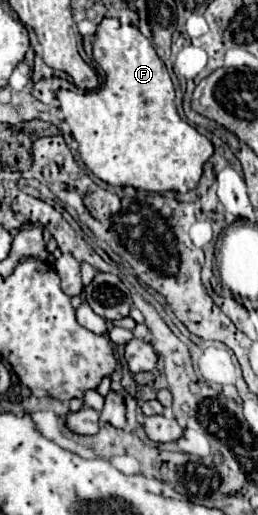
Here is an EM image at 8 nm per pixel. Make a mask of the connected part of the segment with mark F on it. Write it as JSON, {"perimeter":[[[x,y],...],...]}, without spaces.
{"perimeter":[[[102,19],[100,25],[98,25],[98,31],[96,31],[96,41],[94,41],[94,61],[104,69],[106,73],[106,81],[102,84],[100,89],[96,91],[89,91],[85,93],[76,93],[72,91],[66,91],[66,89],[58,89],[56,97],[60,101],[60,109],[64,113],[64,119],[66,123],[70,125],[72,129],[72,137],[78,141],[78,153],[80,153],[80,159],[84,161],[84,165],[102,181],[110,183],[110,185],[132,185],[134,189],[142,189],[142,191],[178,191],[178,193],[186,193],[190,189],[196,189],[198,181],[200,181],[200,175],[202,175],[202,167],[204,163],[210,159],[214,147],[212,147],[212,141],[204,135],[200,135],[192,125],[188,125],[186,121],[180,119],[178,111],[176,111],[176,105],[174,105],[174,85],[170,81],[170,75],[166,71],[166,65],[162,63],[162,59],[156,55],[156,51],[152,51],[152,43],[148,43],[148,39],[132,25],[122,25],[118,19]]]}

